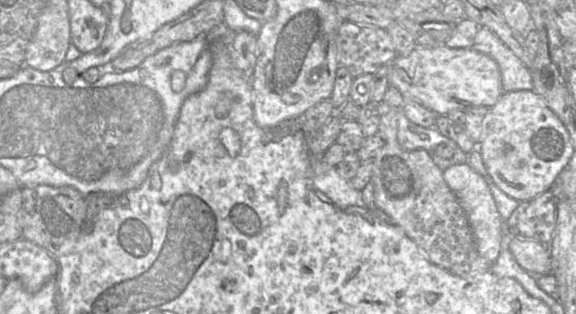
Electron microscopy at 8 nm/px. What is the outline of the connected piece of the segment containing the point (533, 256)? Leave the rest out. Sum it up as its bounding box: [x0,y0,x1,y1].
[509,237,551,275]

